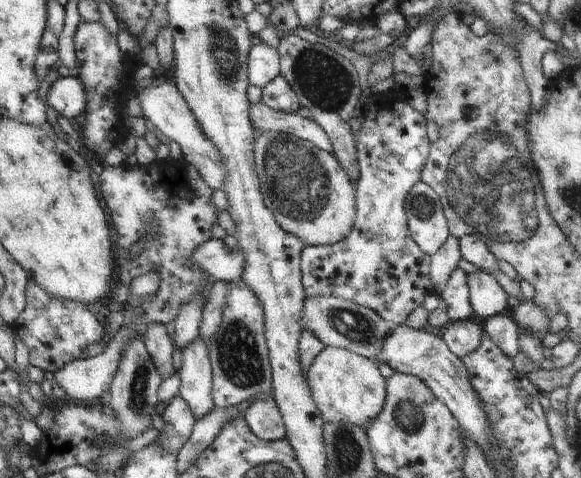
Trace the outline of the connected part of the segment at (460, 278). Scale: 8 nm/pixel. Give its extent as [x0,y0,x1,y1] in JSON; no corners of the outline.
[439,268,472,322]

